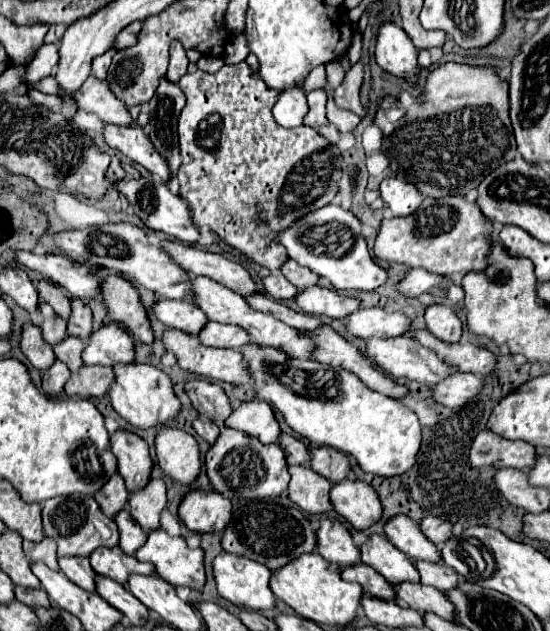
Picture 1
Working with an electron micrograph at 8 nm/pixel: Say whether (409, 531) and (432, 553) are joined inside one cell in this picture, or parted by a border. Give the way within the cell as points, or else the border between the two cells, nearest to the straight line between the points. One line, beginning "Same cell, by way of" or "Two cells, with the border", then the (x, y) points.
Same cell, by way of (420, 544)

